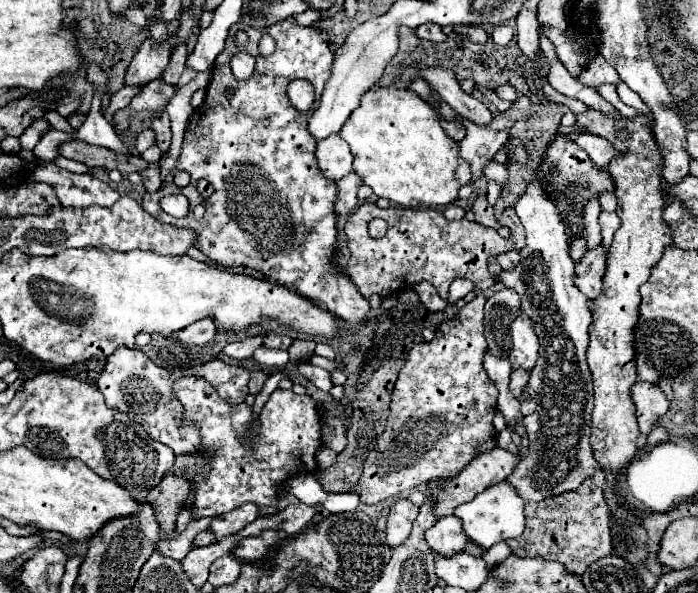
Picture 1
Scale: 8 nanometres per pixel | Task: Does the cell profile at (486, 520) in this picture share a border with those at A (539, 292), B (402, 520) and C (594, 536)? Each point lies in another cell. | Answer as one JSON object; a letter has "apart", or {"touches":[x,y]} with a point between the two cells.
{"A":{"touches":[516,490]},"B":"apart","C":{"touches":[524,525]}}

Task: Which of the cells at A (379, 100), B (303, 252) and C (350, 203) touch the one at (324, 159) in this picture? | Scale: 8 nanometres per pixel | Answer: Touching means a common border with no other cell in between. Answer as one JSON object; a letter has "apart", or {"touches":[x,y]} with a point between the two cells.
{"A":{"touches":[349,149]},"B":{"touches":[320,167]},"C":{"touches":[345,175]}}

